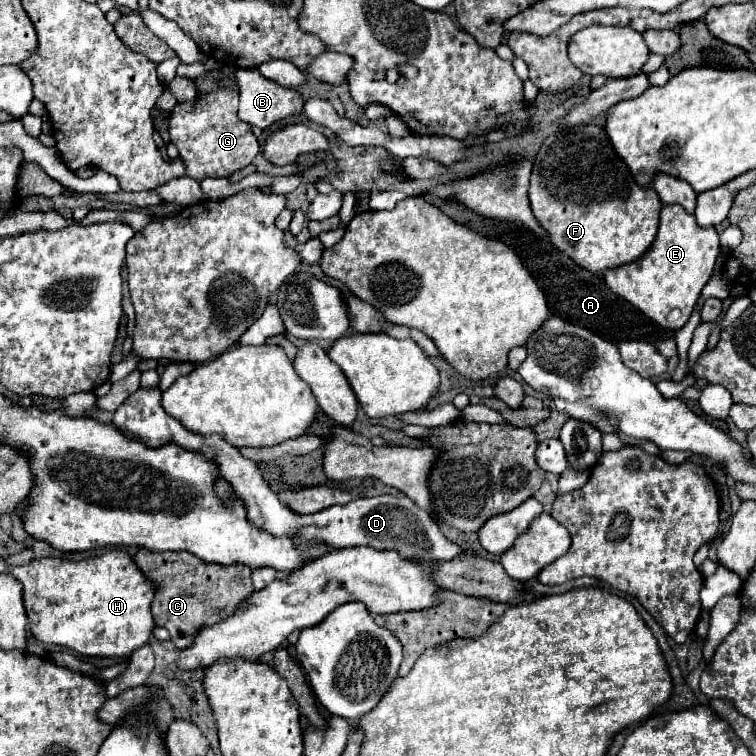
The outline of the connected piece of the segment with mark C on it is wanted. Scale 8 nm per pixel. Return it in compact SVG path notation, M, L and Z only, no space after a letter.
M139 548L133 560L143 576L155 584L155 598L151 602L155 624L171 632L171 640L179 650L193 644L193 636L201 628L233 616L233 610L253 594L251 572L243 564L221 566L197 560L189 552L149 552L147 548Z

